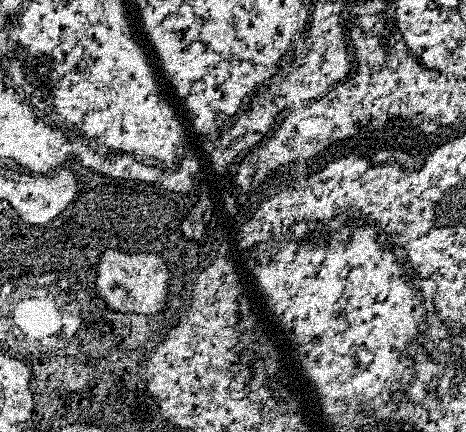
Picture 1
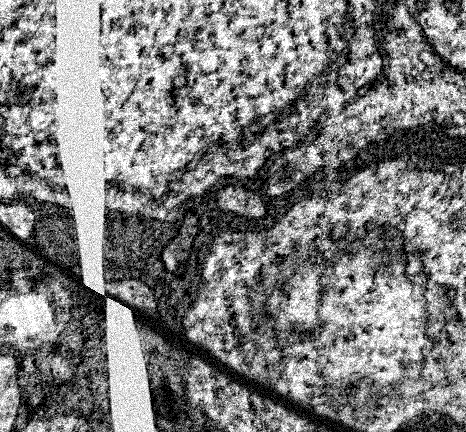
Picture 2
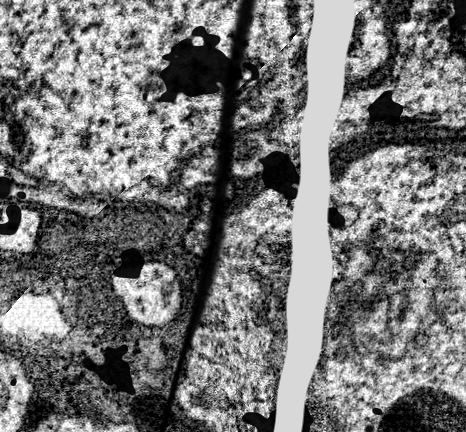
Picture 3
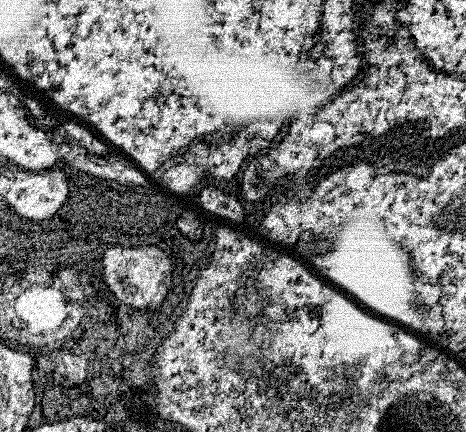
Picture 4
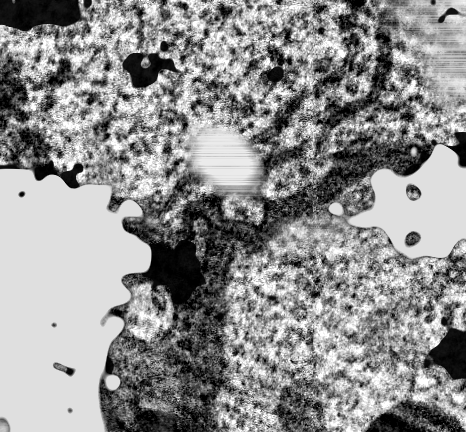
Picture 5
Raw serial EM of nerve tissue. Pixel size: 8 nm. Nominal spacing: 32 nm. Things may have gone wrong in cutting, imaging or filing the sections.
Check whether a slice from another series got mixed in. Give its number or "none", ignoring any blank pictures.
none

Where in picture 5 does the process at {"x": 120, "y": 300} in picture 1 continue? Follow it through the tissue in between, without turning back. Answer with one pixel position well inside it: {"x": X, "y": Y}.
{"x": 150, "y": 311}

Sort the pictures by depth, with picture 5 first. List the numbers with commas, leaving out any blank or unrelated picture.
5, 3, 2, 4, 1

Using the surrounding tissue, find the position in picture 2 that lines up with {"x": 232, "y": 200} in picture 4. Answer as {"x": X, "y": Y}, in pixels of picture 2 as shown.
{"x": 251, "y": 194}

